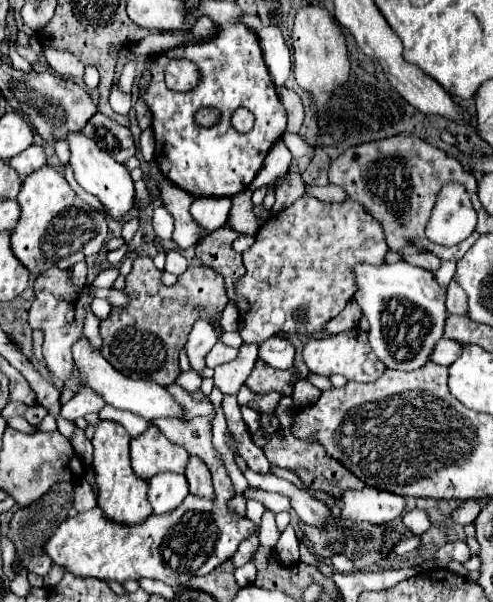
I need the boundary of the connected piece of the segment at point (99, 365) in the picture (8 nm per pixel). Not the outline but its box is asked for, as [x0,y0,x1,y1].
[72,336,184,422]

